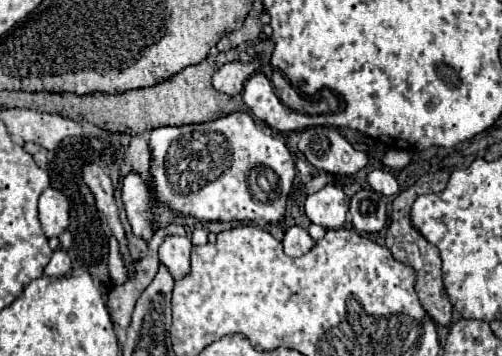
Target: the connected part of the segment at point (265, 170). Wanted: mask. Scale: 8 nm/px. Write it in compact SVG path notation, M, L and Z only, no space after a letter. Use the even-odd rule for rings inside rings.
M237 111L199 125L157 127L149 135L149 151L151 151L151 177L149 177L151 189L145 185L145 179L135 171L131 171L123 179L123 205L127 209L133 235L145 241L151 241L153 237L155 201L165 203L173 213L191 215L199 221L253 221L257 225L265 225L277 223L285 213L287 195L291 193L291 185L295 179L295 161L287 145L275 139L273 135L265 133L263 129L259 129L249 113Z

